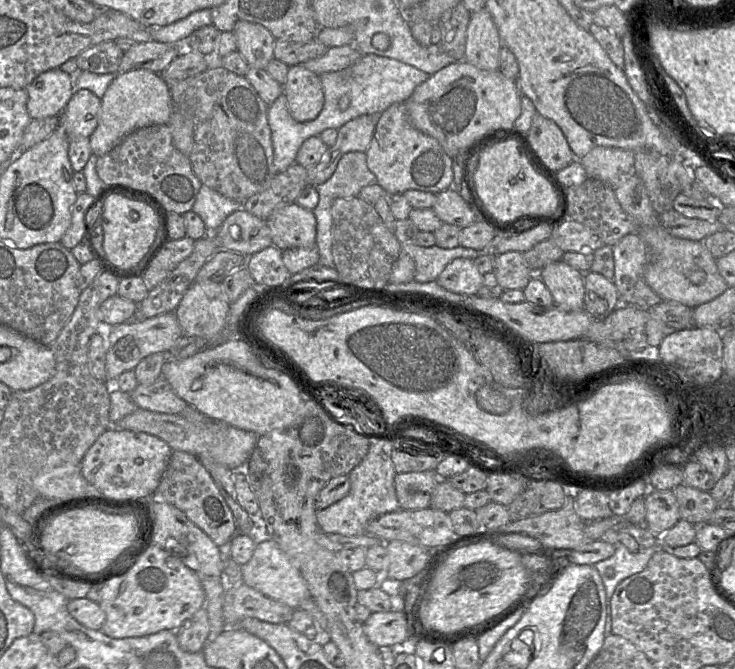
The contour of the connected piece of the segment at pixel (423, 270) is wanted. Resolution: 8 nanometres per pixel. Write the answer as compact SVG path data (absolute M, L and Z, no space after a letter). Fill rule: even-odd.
M415 242L402 243L402 251L415 262L414 281L426 283L436 281L440 273L455 258L476 259L486 251L458 246L452 249L440 248L437 245L422 247Z

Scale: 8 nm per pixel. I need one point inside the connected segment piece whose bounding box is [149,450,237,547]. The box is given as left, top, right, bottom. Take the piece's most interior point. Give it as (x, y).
(186, 484)

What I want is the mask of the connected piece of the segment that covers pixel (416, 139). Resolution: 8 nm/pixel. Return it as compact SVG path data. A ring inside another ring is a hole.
M394 103L380 114L373 137L365 153L367 166L376 176L377 183L391 195L403 194L410 189L438 194L454 185L453 158L447 155L435 138L412 126L405 103Z

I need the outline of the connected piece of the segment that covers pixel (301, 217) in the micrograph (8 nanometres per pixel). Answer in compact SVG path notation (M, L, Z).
M292 203L274 210L266 221L272 246L281 251L316 246L316 219L312 211Z

